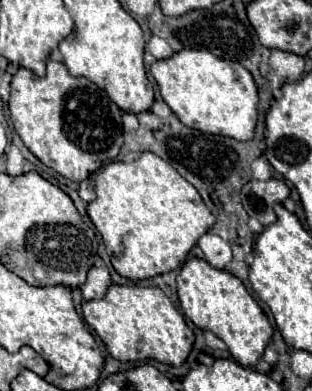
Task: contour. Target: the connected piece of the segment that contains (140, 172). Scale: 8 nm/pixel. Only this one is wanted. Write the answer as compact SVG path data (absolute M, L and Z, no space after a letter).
M143 152L133 162L111 162L101 168L95 178L95 192L97 198L87 206L87 214L103 236L113 268L129 280L145 280L179 268L197 240L215 224L215 216L201 200L197 188L153 152Z

